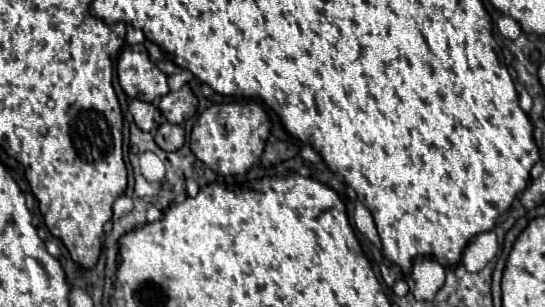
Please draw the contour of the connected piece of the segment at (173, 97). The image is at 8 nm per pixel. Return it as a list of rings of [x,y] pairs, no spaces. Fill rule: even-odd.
[[[183,85],[179,91],[169,91],[161,97],[159,109],[167,117],[169,123],[181,125],[183,119],[191,119],[197,113],[197,95],[189,85]]]

